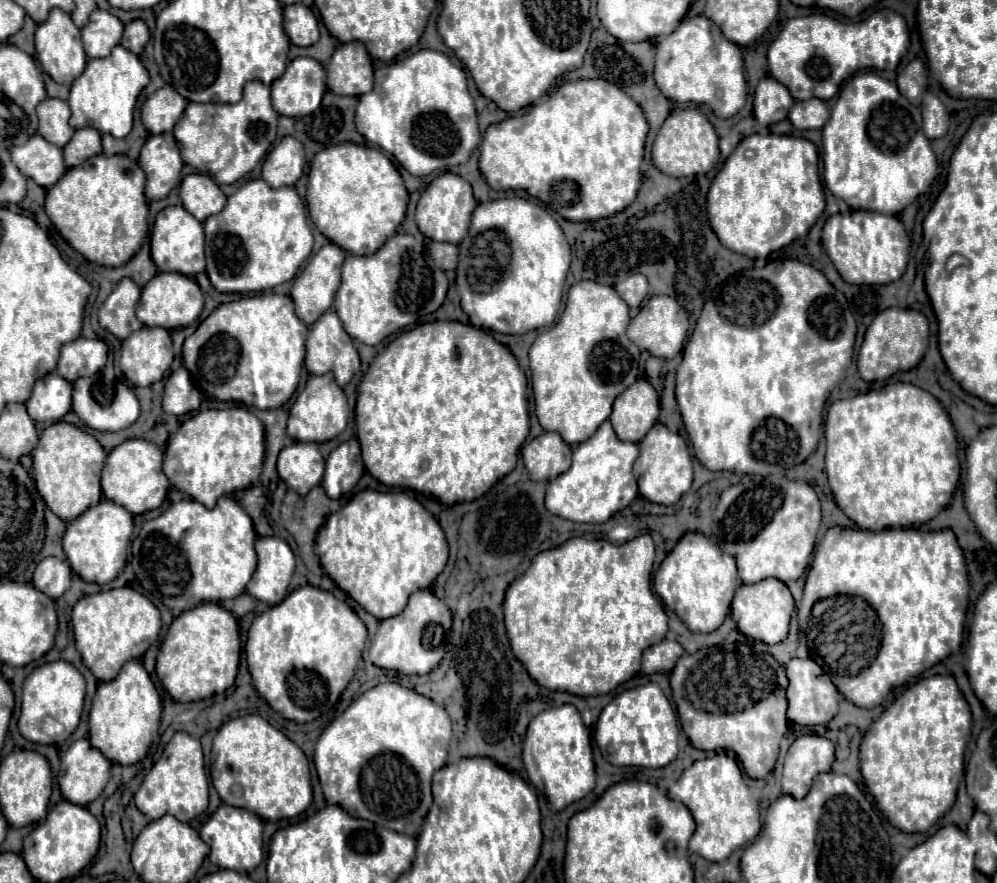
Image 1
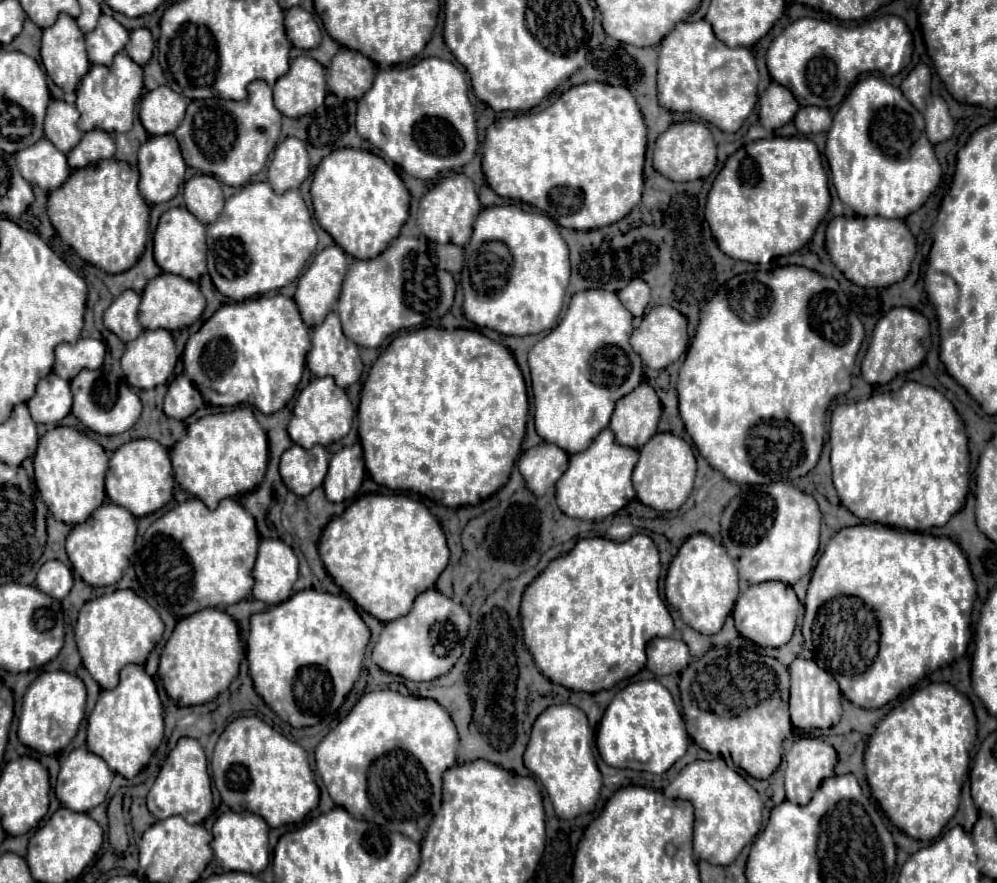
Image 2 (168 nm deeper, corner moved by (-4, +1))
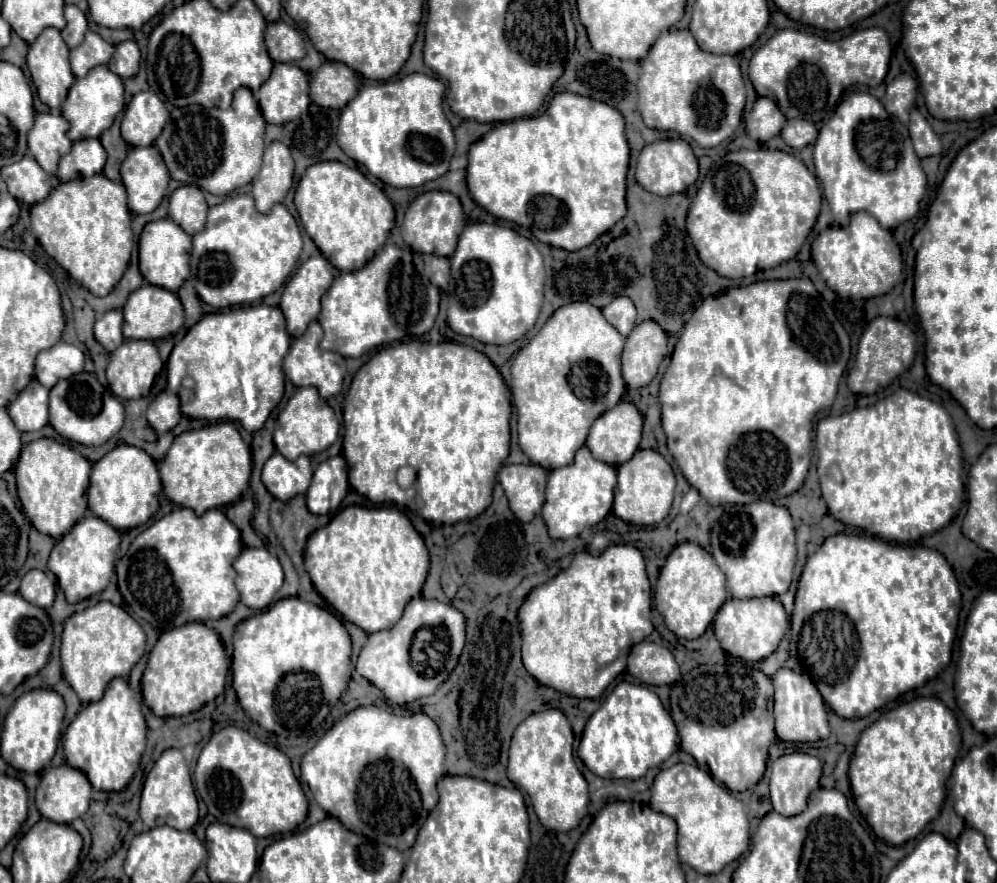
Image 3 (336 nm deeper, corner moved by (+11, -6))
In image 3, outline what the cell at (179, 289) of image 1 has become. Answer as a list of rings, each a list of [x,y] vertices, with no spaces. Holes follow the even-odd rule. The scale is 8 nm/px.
[[[148,283],[130,293],[126,305],[122,307],[122,313],[124,313],[122,333],[126,339],[150,339],[152,341],[152,339],[168,337],[168,335],[174,335],[184,323],[184,307],[178,295],[168,289],[148,285]]]

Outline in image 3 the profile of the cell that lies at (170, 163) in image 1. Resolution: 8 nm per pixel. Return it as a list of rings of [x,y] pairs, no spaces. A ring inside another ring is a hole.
[[[154,145],[132,147],[122,161],[120,175],[132,213],[152,213],[160,205],[170,181],[164,159]]]

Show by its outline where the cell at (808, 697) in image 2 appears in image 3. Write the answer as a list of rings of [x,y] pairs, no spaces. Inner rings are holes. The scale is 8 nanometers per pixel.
[[[778,669],[778,673],[772,677],[774,683],[774,719],[776,719],[776,735],[782,741],[818,741],[826,739],[830,735],[828,727],[828,711],[824,707],[824,699],[820,697],[820,691],[812,683],[812,679],[806,673],[792,671],[792,669]]]

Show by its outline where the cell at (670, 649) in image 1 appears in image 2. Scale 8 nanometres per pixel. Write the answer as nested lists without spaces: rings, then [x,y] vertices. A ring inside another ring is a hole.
[[[653,638],[647,642],[647,670],[655,676],[677,674],[687,668],[691,656],[683,640]]]

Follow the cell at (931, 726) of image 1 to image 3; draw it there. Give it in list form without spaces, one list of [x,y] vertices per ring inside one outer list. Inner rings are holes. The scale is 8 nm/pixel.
[[[934,697],[902,703],[866,727],[850,761],[850,787],[856,807],[872,831],[890,845],[902,845],[940,813],[946,779],[960,749],[960,729],[950,709]]]

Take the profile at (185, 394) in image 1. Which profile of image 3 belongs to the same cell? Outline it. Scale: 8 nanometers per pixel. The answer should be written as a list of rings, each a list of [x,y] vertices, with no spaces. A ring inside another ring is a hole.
[[[160,393],[148,407],[148,423],[158,431],[166,433],[172,427],[178,425],[182,413],[180,413],[180,399],[174,393]]]

